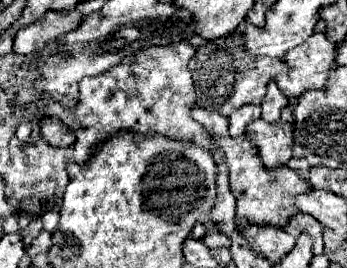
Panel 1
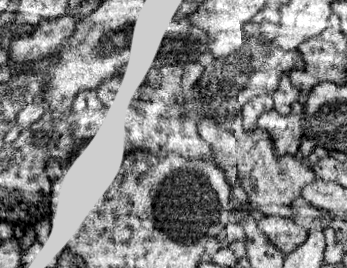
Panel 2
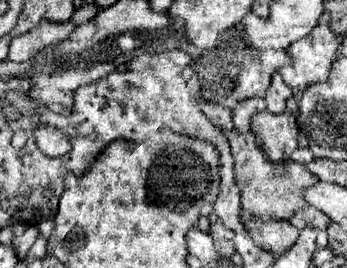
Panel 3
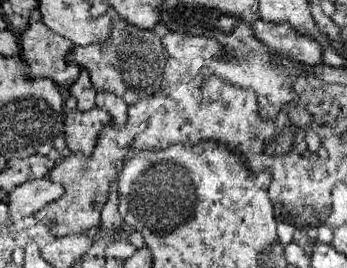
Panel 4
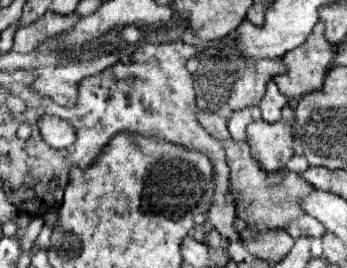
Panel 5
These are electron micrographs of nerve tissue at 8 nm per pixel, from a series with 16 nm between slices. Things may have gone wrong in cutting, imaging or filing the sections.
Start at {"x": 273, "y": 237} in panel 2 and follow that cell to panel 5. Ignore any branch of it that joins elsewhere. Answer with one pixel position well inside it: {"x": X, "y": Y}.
{"x": 273, "y": 247}

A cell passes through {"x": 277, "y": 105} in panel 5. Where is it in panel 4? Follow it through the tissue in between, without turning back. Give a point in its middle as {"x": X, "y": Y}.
{"x": 81, "y": 90}

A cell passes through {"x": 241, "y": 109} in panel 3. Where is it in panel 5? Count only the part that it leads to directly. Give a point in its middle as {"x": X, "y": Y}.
{"x": 237, "y": 127}

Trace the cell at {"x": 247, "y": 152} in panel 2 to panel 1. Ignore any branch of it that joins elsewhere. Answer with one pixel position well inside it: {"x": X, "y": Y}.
{"x": 264, "y": 202}

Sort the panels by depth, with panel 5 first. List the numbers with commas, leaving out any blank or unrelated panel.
5, 3, 1, 4, 2

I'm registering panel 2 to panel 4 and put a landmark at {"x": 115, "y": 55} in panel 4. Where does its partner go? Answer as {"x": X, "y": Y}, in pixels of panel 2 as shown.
{"x": 253, "y": 60}

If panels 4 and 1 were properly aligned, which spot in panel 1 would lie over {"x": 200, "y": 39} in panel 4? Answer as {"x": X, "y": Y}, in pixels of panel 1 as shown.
{"x": 156, "y": 50}

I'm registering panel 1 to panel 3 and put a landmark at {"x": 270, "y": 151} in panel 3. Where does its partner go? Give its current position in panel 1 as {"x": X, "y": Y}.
{"x": 265, "y": 159}

